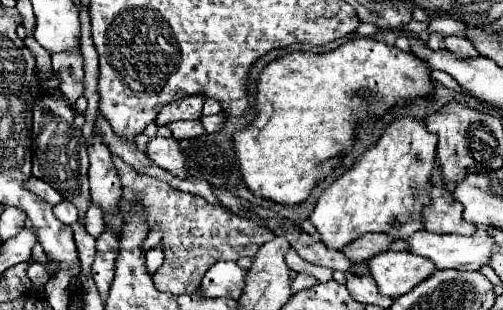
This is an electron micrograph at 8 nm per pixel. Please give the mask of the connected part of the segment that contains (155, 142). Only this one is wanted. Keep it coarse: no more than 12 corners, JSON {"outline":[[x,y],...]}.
{"outline":[[153,136],[145,152],[157,166],[185,178],[177,140]]}

